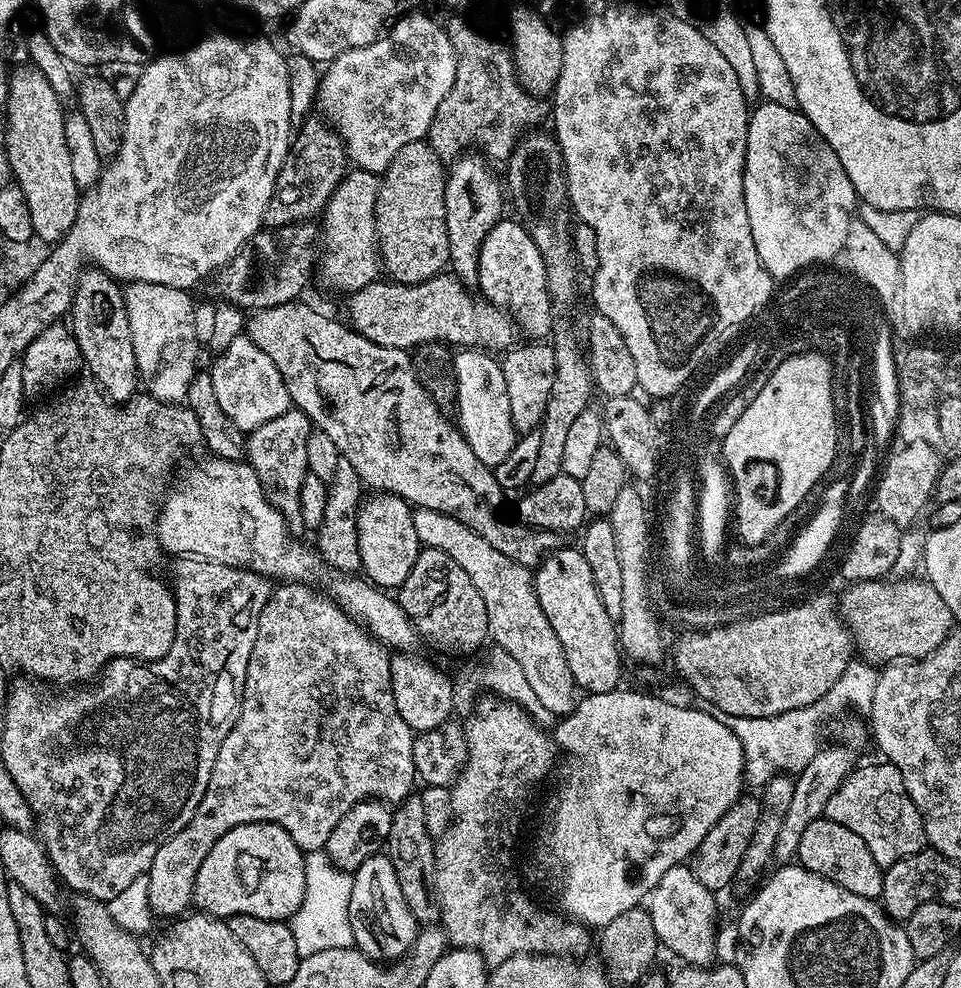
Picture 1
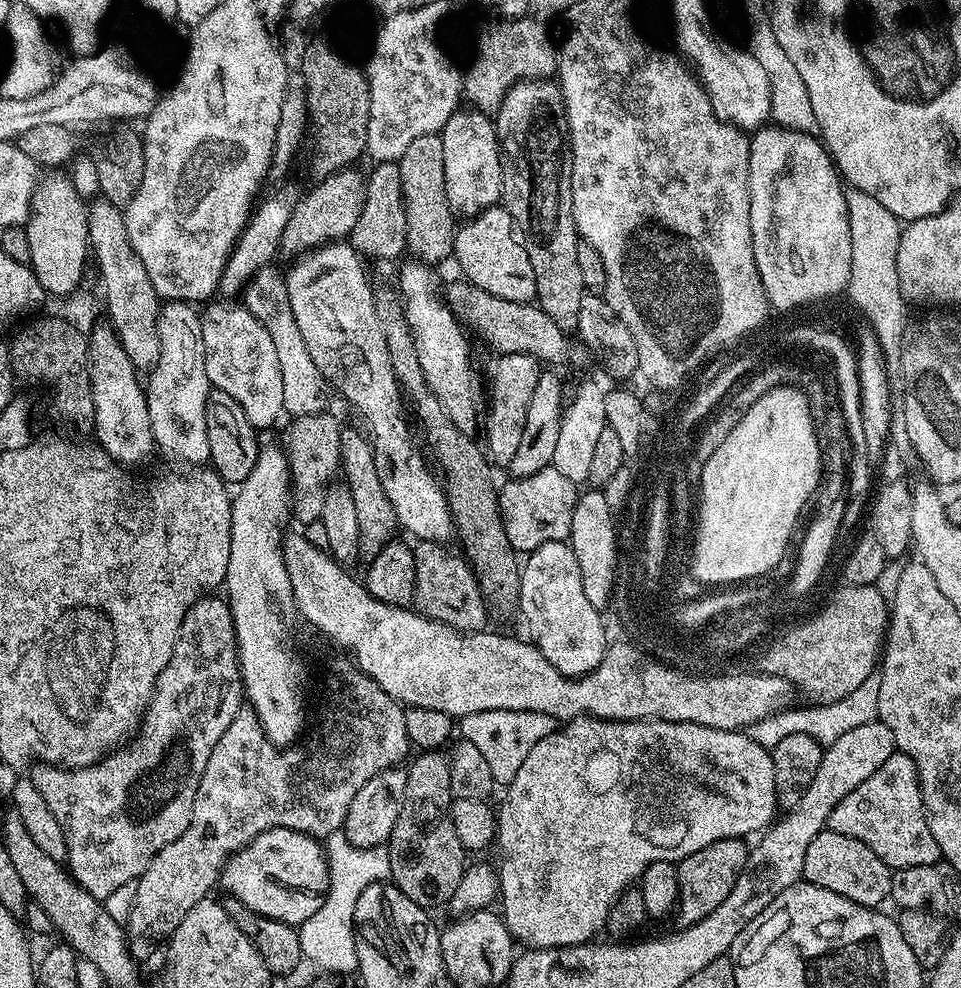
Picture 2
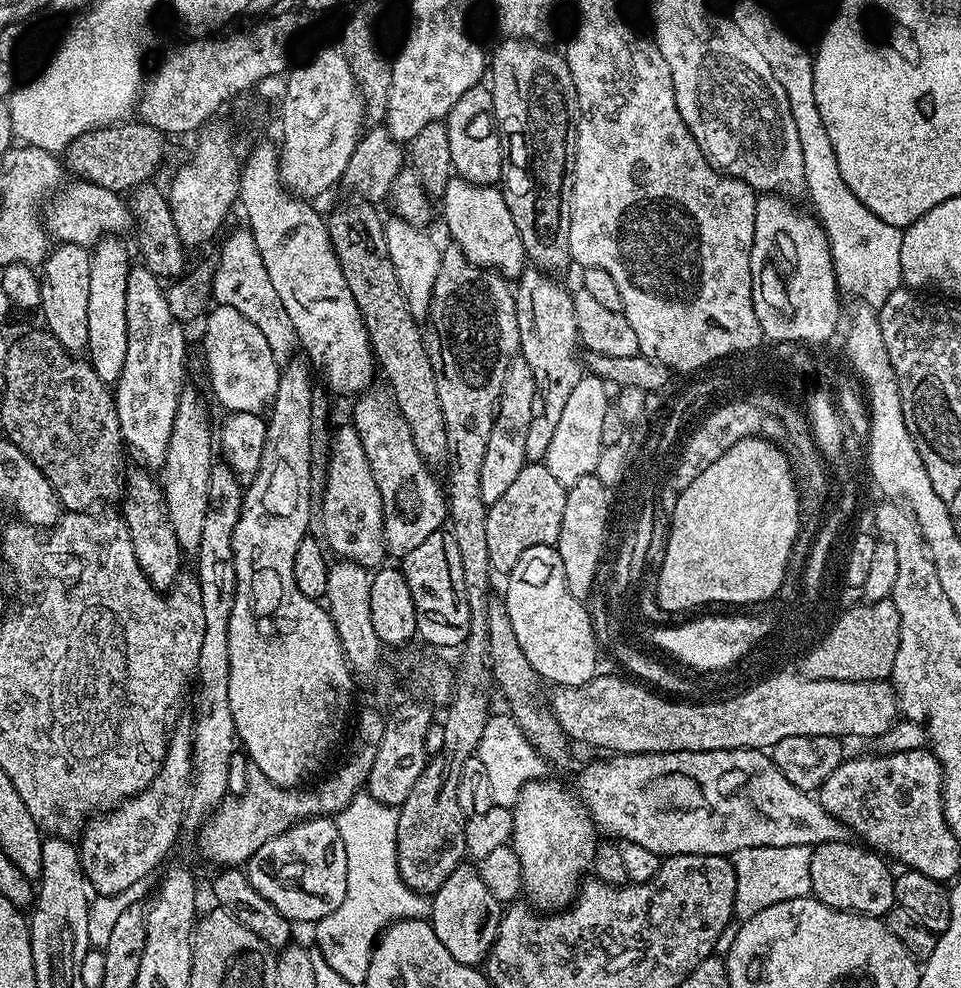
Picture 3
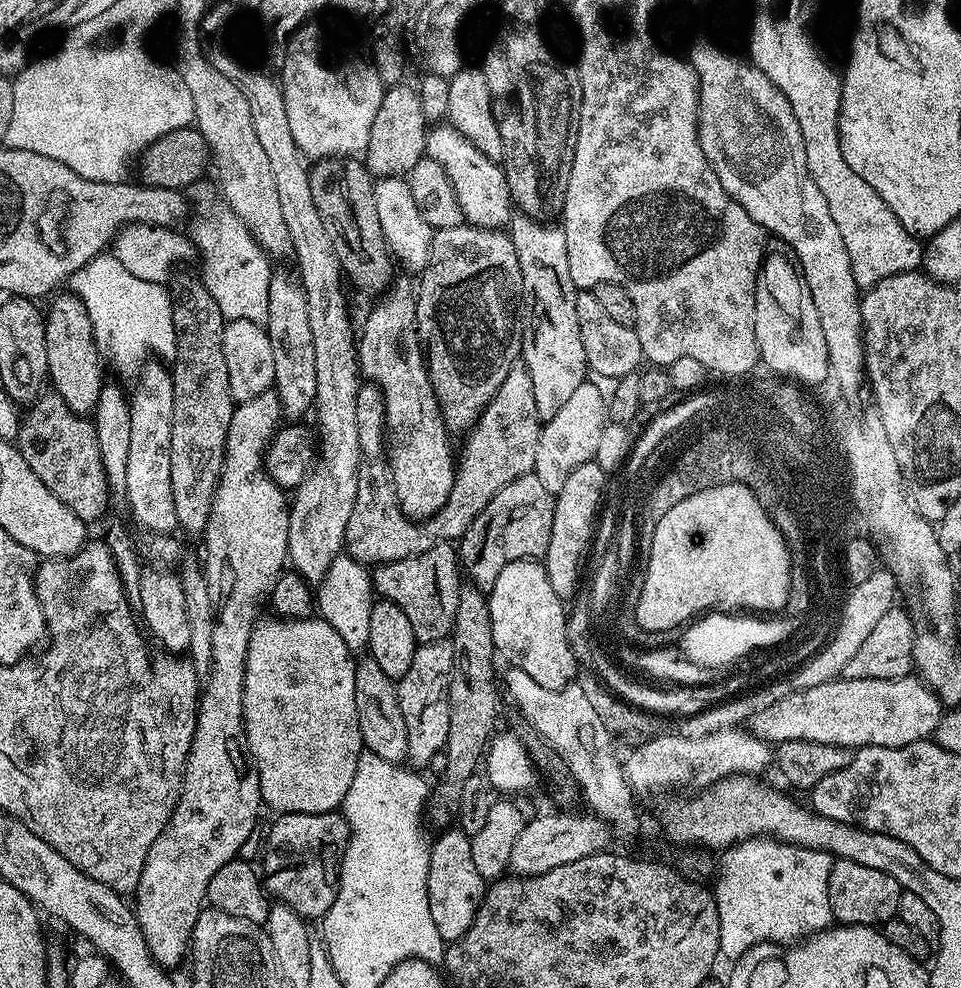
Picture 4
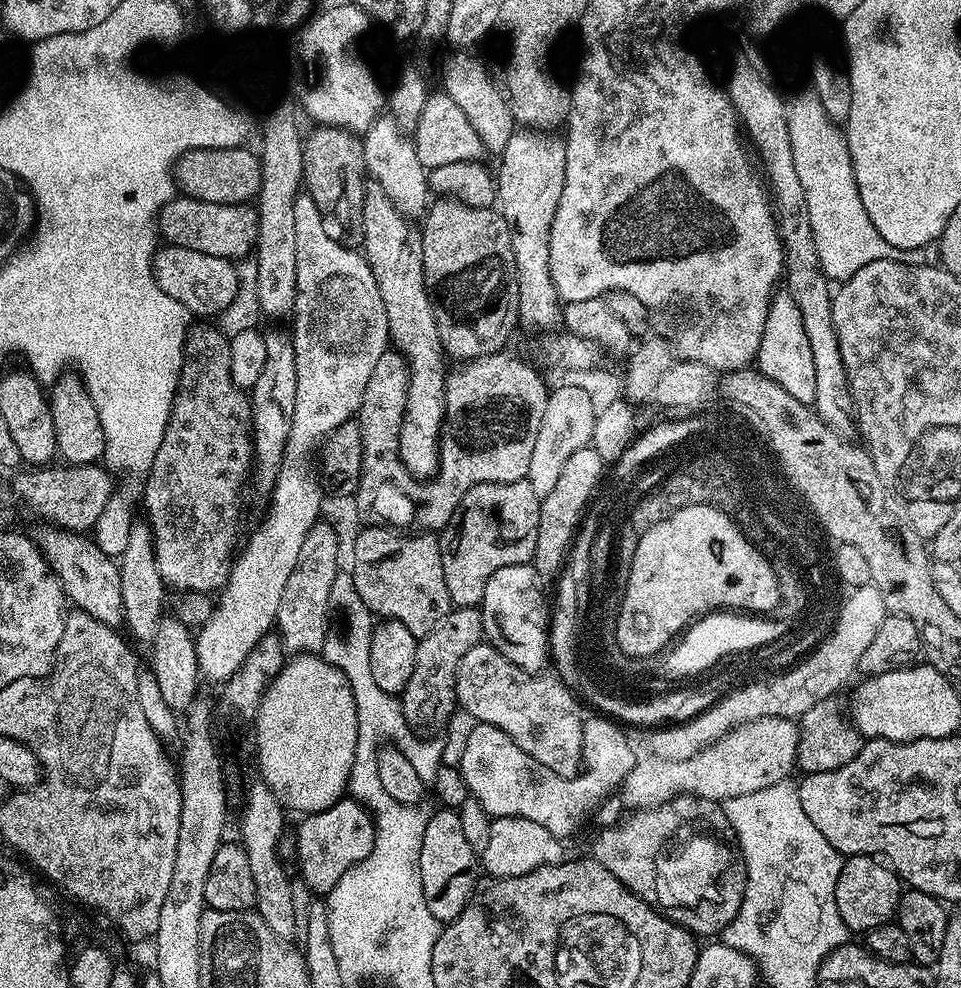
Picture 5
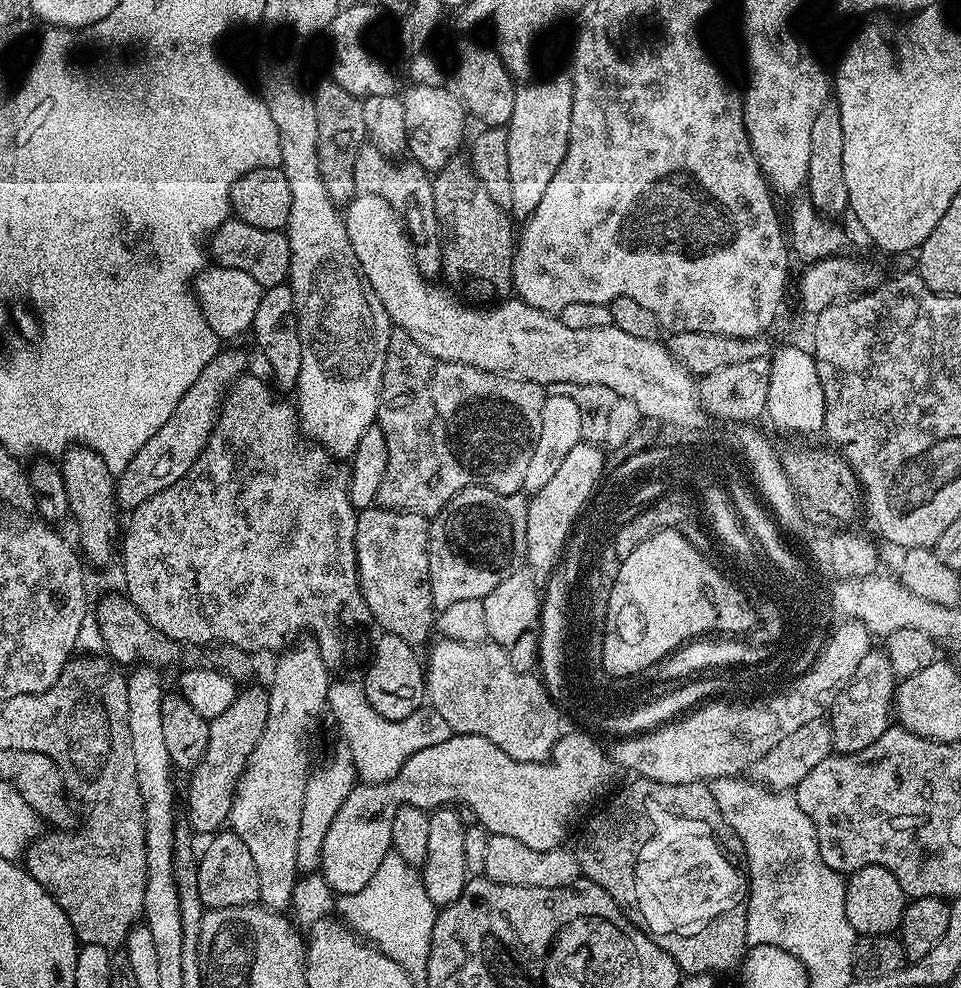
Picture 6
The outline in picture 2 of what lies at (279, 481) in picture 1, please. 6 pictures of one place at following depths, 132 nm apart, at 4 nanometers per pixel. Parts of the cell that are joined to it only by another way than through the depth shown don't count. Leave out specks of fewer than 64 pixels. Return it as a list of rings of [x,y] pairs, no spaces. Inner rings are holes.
[[[325,410],[314,413],[313,416],[298,416],[291,421],[292,425],[288,428],[288,433],[284,436],[282,447],[288,458],[288,469],[292,472],[292,502],[294,505],[295,519],[301,520],[301,525],[307,526],[315,524],[320,520],[322,506],[324,505],[324,489],[337,479],[341,471],[340,447],[342,438],[340,437],[341,421],[338,422],[330,414],[331,411]]]

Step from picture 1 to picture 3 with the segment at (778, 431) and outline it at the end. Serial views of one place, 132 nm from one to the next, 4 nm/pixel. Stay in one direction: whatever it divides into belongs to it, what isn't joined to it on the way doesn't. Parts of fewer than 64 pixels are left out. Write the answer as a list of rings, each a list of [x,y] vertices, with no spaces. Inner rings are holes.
[[[750,436],[739,441],[726,450],[712,466],[703,470],[698,478],[690,483],[688,489],[675,497],[672,509],[672,525],[676,533],[670,538],[668,547],[668,564],[662,566],[660,580],[660,600],[668,604],[668,608],[684,608],[684,604],[701,604],[700,600],[760,600],[760,596],[768,596],[776,584],[780,584],[780,572],[784,572],[784,556],[788,556],[788,540],[792,540],[792,532],[796,532],[796,495],[792,492],[792,480],[788,480],[788,464],[784,464],[784,456],[771,448],[769,444],[760,444]]]

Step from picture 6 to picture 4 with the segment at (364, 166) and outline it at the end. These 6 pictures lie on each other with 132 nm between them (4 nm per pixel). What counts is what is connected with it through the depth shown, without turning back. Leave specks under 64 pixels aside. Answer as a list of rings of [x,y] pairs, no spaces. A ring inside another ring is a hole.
[[[400,280],[389,283],[386,291],[379,297],[380,300],[368,312],[368,317],[364,320],[364,325],[358,328],[358,343],[356,345],[356,359],[360,361],[360,375],[365,381],[377,384],[380,387],[380,393],[384,395],[384,451],[388,462],[388,473],[392,476],[392,485],[396,491],[396,500],[400,504],[401,510],[412,520],[424,520],[434,513],[440,512],[442,506],[446,506],[446,498],[450,498],[450,490],[454,486],[456,477],[457,461],[454,459],[454,448],[452,444],[448,427],[444,424],[444,419],[440,413],[440,403],[434,394],[434,386],[430,382],[428,365],[426,363],[425,353],[422,351],[421,341],[416,335],[416,294],[414,284],[408,280]]]

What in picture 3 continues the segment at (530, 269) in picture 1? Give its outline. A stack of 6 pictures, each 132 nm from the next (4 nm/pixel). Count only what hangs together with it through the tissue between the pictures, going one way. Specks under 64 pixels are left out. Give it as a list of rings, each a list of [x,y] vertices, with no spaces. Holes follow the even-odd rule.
[[[453,178],[448,181],[442,203],[451,243],[460,248],[470,262],[509,278],[519,278],[524,273],[526,257],[522,238],[518,238],[518,226],[514,226],[514,218],[510,218],[510,206],[506,206],[499,187]]]

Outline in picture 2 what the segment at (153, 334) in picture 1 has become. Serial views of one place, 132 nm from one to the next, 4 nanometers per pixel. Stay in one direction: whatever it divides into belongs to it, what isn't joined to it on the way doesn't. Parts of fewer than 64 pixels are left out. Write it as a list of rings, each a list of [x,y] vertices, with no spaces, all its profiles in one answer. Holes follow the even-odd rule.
[[[173,300],[165,303],[160,309],[158,318],[158,338],[160,353],[156,365],[147,373],[146,391],[148,393],[148,409],[150,410],[150,430],[158,452],[170,460],[177,460],[184,466],[204,466],[209,463],[210,442],[206,438],[206,398],[210,391],[206,374],[206,358],[202,342],[202,319],[199,311],[195,312],[191,303]]]

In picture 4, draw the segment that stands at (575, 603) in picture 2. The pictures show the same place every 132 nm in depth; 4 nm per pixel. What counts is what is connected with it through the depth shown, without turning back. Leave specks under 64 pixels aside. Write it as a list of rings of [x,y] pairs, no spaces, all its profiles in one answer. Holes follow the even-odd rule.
[[[539,559],[510,562],[510,566],[504,567],[502,574],[498,574],[487,597],[492,637],[501,661],[508,660],[504,662],[530,674],[530,678],[534,678],[538,686],[546,686],[546,690],[565,688],[577,679],[578,659],[567,638],[569,613],[566,611],[565,601],[560,600],[558,594],[554,594],[554,586],[550,586],[550,578],[546,578],[546,570]]]

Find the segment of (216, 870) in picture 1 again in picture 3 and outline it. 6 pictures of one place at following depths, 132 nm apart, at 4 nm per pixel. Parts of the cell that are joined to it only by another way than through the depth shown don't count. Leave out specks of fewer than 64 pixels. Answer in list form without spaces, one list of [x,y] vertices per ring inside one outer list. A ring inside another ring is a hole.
[[[317,818],[304,820],[280,836],[270,838],[266,846],[259,848],[248,859],[246,871],[250,878],[250,886],[266,898],[288,920],[311,925],[326,918],[326,914],[334,914],[338,906],[342,906],[342,898],[346,898],[346,846],[342,846],[342,834],[338,834],[335,819]]]

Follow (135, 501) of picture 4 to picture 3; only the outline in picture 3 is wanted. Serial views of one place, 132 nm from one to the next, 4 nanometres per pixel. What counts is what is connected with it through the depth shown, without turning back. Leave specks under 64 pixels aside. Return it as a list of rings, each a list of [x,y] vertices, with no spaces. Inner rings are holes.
[[[146,266],[139,267],[130,268],[126,282],[126,360],[121,376],[114,383],[114,395],[125,445],[129,449],[136,448],[137,454],[149,464],[145,464],[149,469],[160,470],[164,466],[170,430],[174,430],[174,414],[178,410],[180,394],[185,387],[184,359],[188,356],[188,344],[184,341],[185,325],[171,313],[161,277],[154,275]]]

